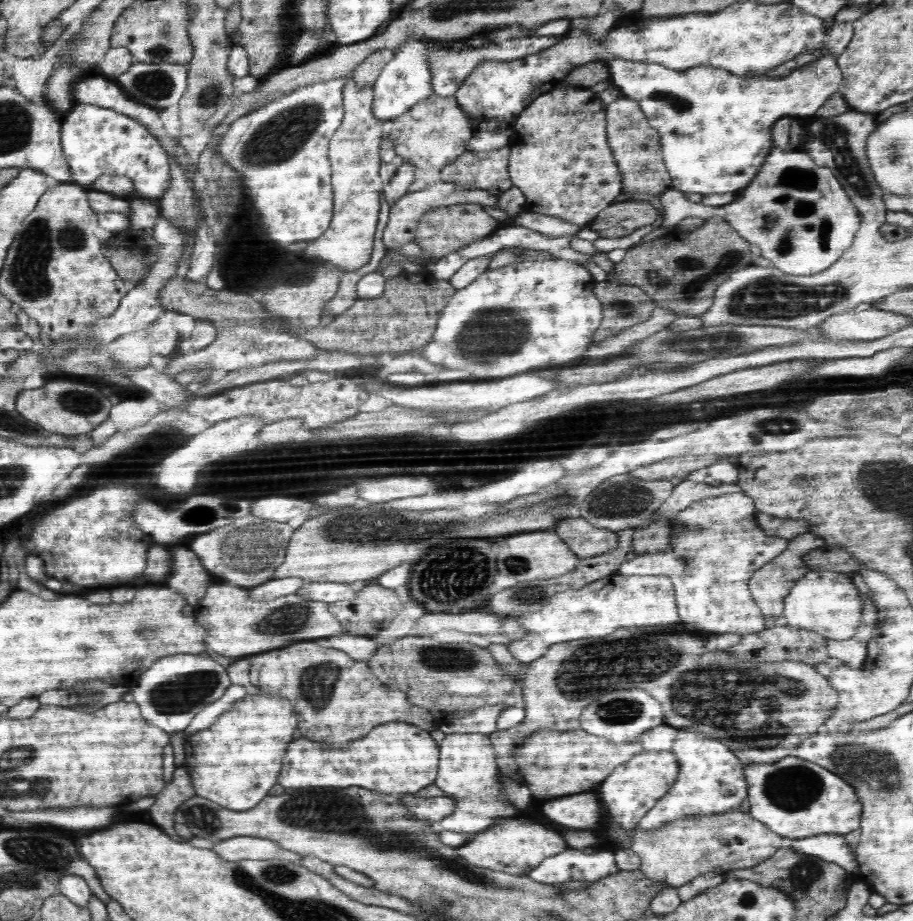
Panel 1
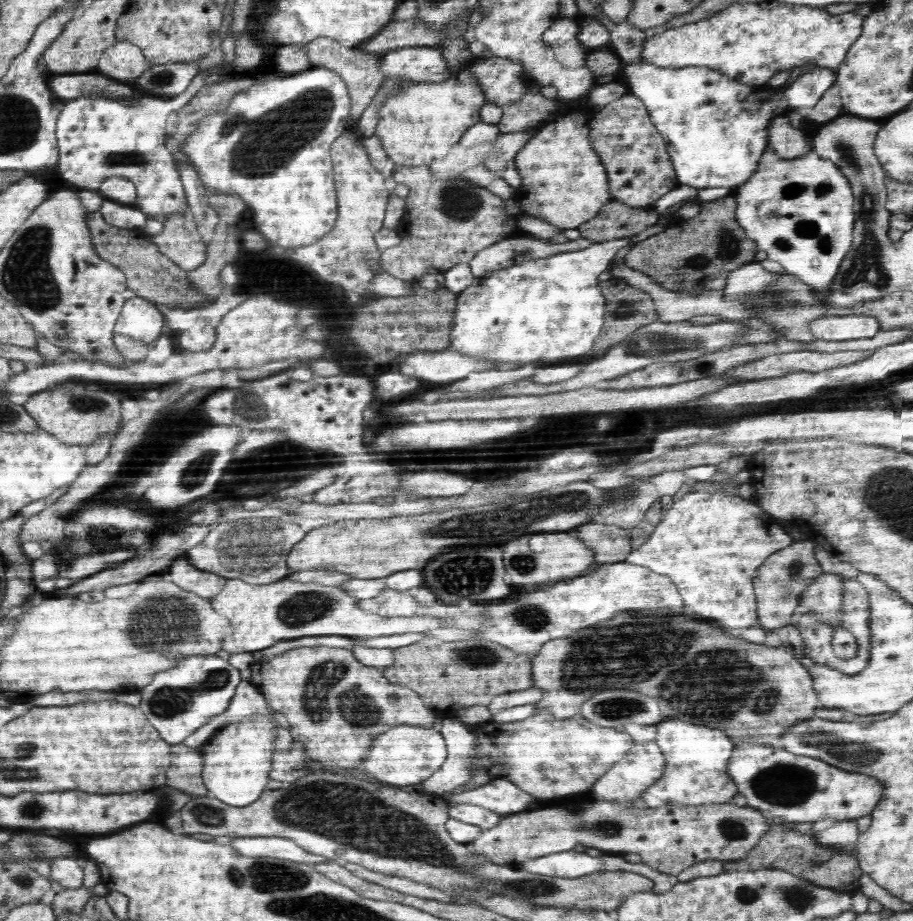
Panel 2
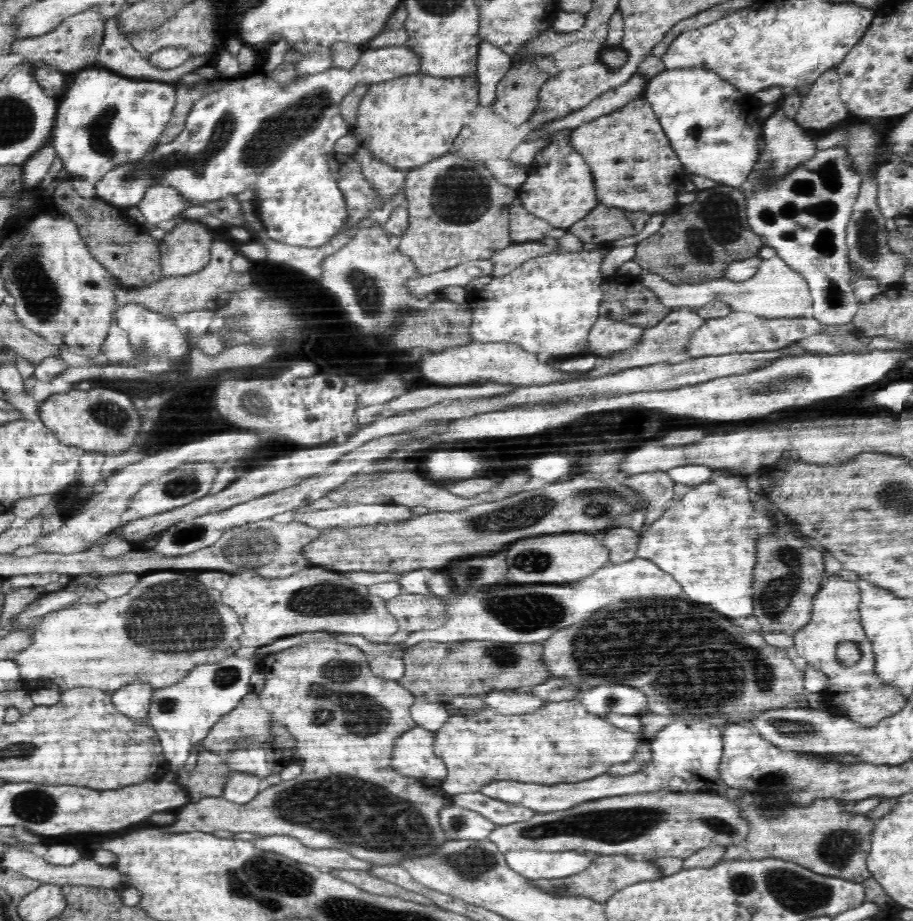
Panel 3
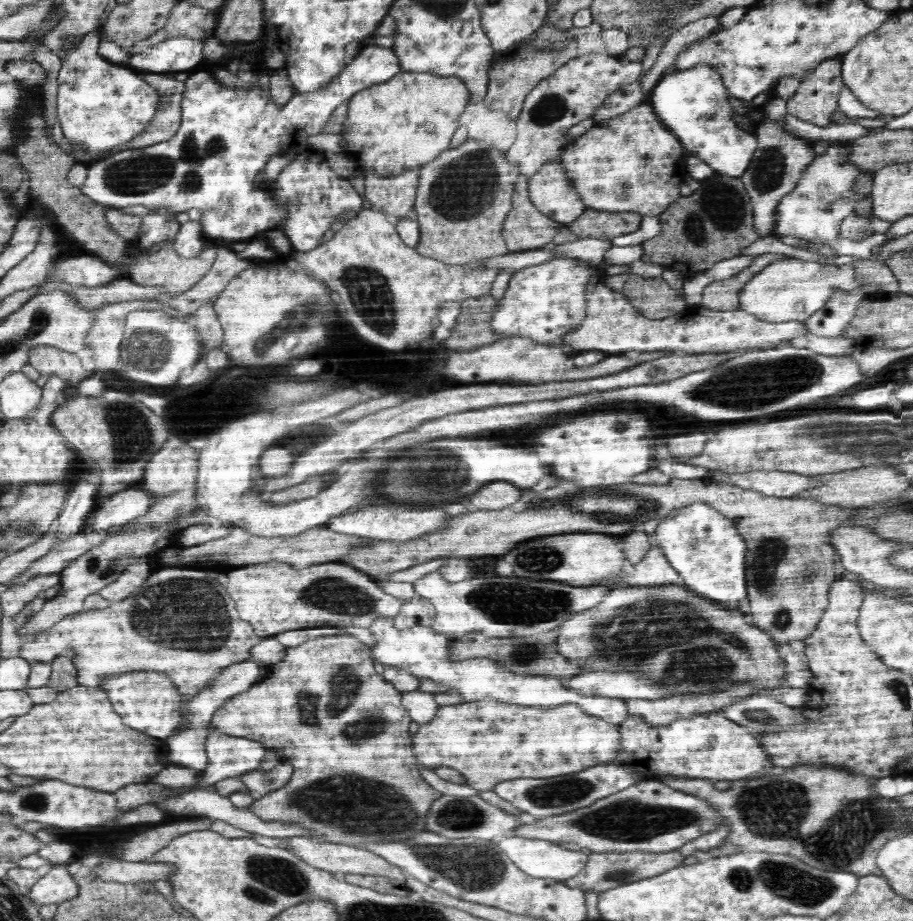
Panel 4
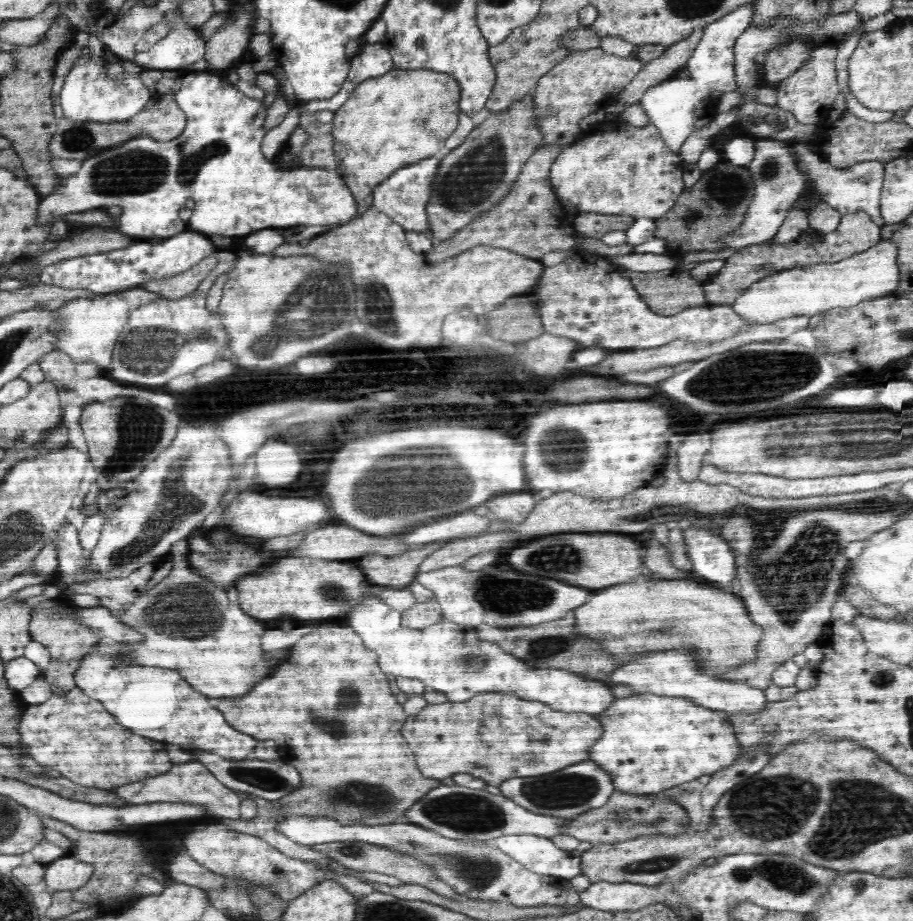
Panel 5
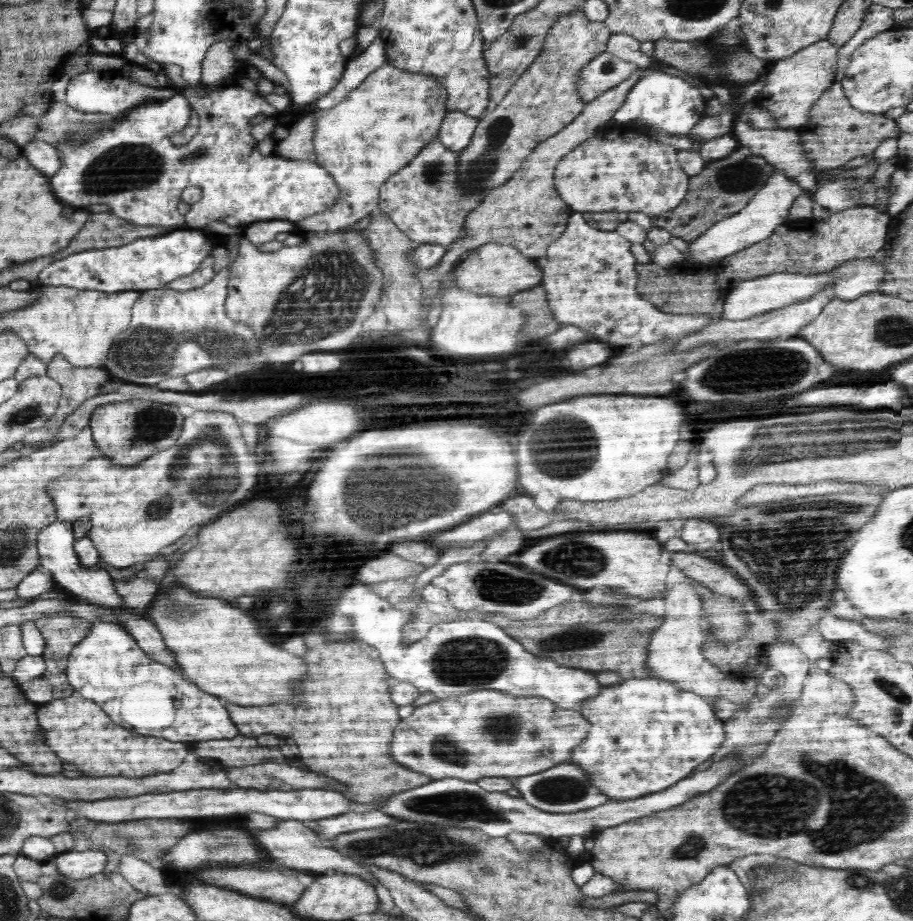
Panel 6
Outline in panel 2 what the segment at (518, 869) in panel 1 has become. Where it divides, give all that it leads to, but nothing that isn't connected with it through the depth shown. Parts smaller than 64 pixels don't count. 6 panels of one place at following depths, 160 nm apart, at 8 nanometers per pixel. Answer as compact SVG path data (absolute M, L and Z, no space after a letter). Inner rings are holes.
M594 800L594 802L586 802L586 806L580 804L576 808L544 808L544 810L506 816L498 826L482 829L468 848L472 848L469 852L483 854L491 863L506 864L520 869L520 864L530 858L574 850L576 845L580 844L586 848L604 850L608 854L634 852L641 856L646 866L664 874L677 876L688 866L704 860L719 860L723 863L744 860L748 852L759 844L761 837L765 836L771 828L772 823L757 809L739 808L733 803L701 806L667 805L658 809L635 803L631 808L626 809L620 807L618 803Z

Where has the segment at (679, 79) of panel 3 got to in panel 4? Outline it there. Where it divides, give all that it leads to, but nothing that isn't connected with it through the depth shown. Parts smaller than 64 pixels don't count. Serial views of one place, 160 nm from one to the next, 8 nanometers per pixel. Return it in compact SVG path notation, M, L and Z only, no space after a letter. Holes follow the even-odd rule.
M698 64L688 70L678 70L664 75L648 96L654 113L682 145L685 152L705 162L718 174L741 177L756 152L758 143L754 132L750 132L744 121L732 118L733 108L727 97L730 96L720 74L713 66Z

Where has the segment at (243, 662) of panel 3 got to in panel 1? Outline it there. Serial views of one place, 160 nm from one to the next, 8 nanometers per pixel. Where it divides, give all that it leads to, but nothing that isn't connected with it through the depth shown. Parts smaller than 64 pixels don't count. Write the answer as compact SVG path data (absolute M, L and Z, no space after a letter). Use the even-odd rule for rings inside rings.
M173 654L153 662L130 692L134 692L134 702L150 726L174 734L188 728L192 718L207 704L218 700L231 684L226 668L208 654Z

